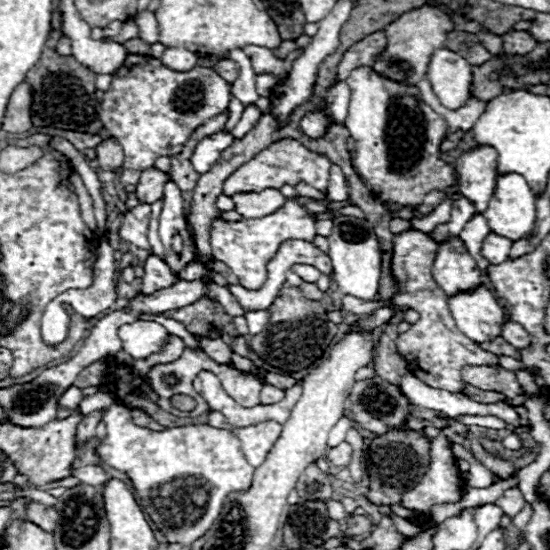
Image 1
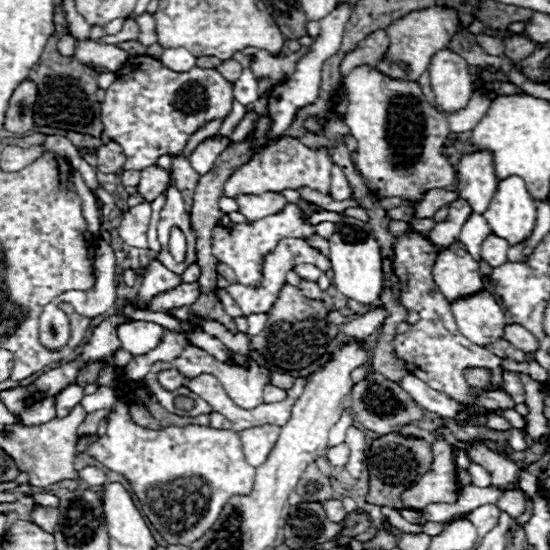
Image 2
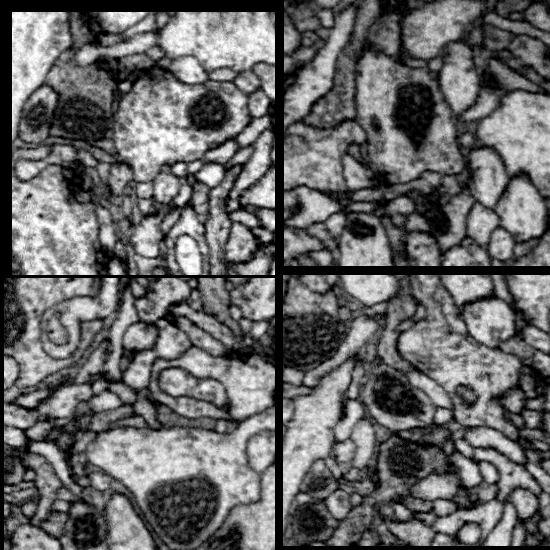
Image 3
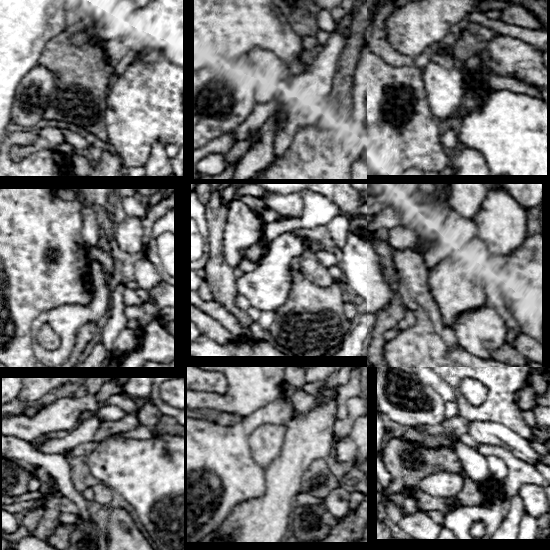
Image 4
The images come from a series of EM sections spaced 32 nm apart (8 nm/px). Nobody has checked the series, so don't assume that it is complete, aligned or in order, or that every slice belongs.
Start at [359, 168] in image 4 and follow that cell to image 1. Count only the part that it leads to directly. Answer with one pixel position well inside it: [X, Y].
[247, 246]

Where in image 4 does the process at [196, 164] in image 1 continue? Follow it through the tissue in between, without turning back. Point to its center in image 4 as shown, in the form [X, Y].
[214, 164]

